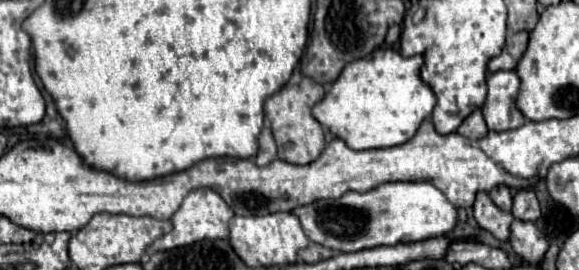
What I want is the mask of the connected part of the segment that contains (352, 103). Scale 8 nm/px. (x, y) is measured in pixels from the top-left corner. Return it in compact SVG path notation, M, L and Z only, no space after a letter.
M377 48L377 52L371 52L369 56L365 56L365 60L353 60L353 64L347 64L347 66L343 68L341 76L331 84L331 90L323 96L323 100L319 100L319 102L313 106L313 116L315 116L323 126L327 126L337 138L345 140L345 144L349 144L349 148L353 148L353 150L389 148L389 146L405 144L405 140L411 140L411 138L415 136L419 124L431 114L431 110L433 110L433 106L435 106L435 100L437 100L435 94L433 94L433 90L429 88L429 84L425 84L425 82L421 80L421 74L419 74L421 66L423 66L423 56L419 56L419 54L417 54L417 56L411 56L411 58L403 58L403 56L401 56L397 50L393 50L393 48Z

